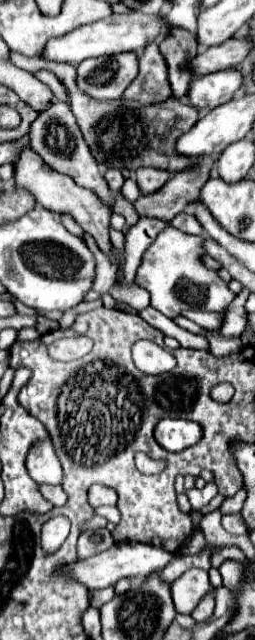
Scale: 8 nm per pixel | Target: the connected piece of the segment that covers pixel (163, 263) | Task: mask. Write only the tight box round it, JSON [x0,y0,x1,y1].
[134,227,234,319]

